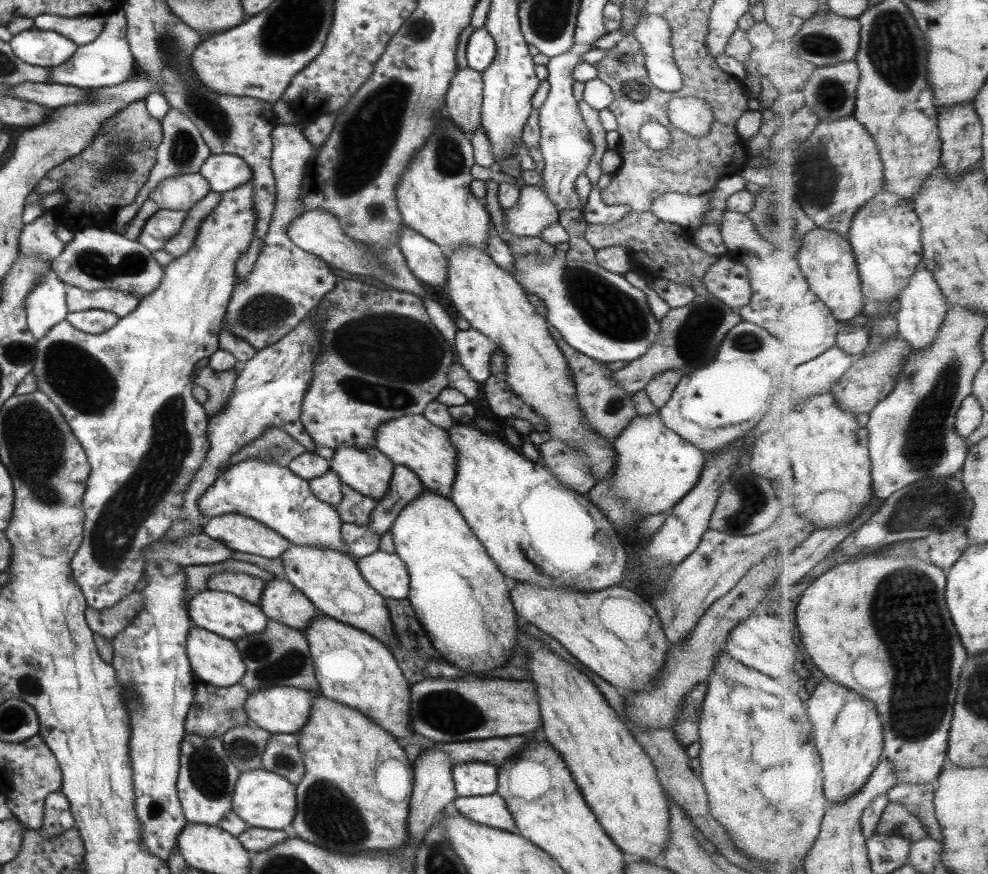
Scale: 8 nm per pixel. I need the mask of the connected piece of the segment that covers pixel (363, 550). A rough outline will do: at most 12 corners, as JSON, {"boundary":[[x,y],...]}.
{"boundary":[[342,523],[339,532],[349,556],[379,549],[380,536],[365,525]]}

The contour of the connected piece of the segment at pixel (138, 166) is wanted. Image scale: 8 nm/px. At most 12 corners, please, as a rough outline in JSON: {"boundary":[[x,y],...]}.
{"boundary":[[142,101],[101,121],[58,182],[58,224],[101,229],[155,165],[160,122]]}

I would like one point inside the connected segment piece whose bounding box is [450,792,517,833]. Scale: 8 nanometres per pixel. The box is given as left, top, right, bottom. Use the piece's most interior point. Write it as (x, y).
(490, 810)

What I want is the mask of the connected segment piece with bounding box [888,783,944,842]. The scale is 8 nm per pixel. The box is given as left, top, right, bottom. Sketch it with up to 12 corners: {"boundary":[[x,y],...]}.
{"boundary":[[898,783],[890,802],[920,816],[929,836],[943,840],[934,783]]}

